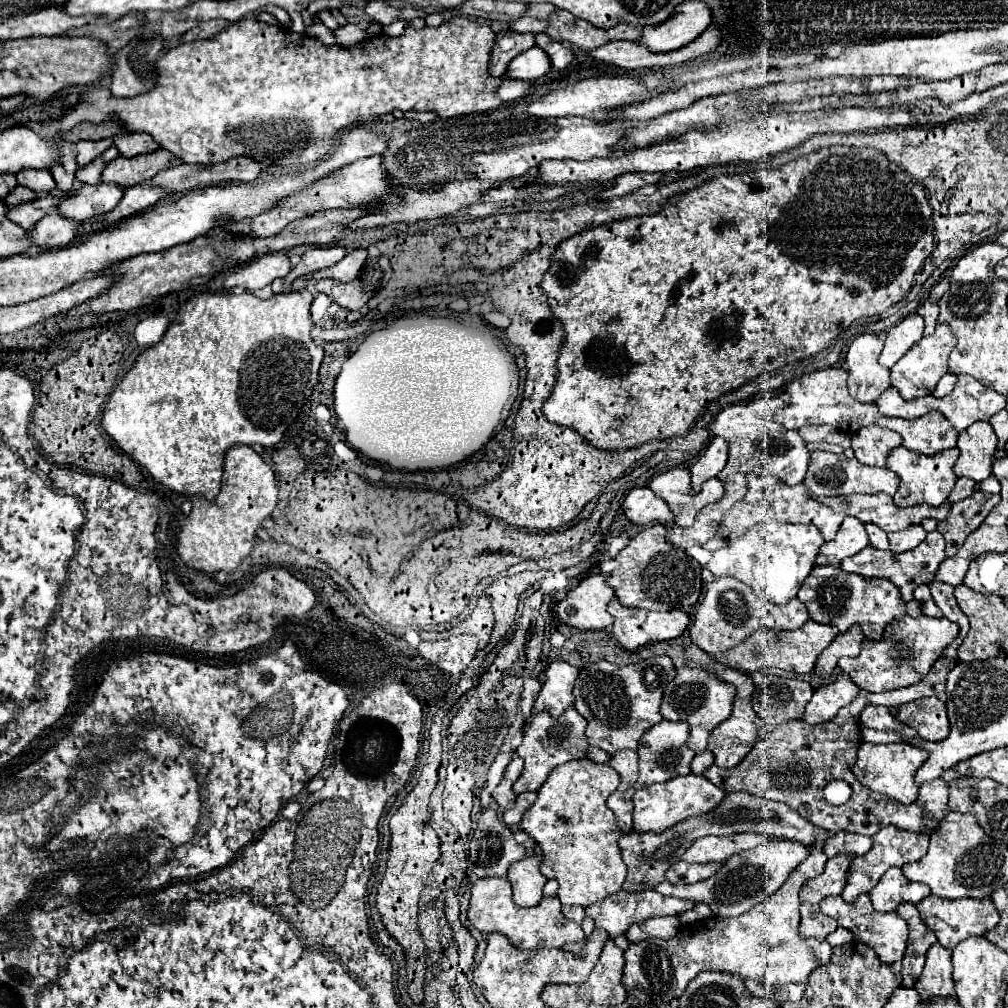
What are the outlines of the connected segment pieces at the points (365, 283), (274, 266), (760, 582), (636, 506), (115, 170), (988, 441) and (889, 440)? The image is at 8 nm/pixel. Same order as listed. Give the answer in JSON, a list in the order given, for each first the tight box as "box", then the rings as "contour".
[{"box":[329,255,393,309],"contour":[[[385,255],[369,257],[363,269],[359,271],[357,279],[353,279],[351,283],[333,281],[329,289],[329,297],[345,309],[361,309],[381,287],[387,285],[387,281],[391,279],[391,273],[393,269]]]},{"box":[225,253,291,291],"contour":[[[269,253],[261,259],[255,259],[243,267],[237,267],[227,279],[225,289],[241,285],[247,291],[263,289],[279,277],[285,277],[291,271],[289,257],[285,253]]]},{"box":[707,521,823,605],"contour":[[[765,521],[751,527],[741,539],[717,549],[707,569],[713,573],[713,577],[729,575],[743,581],[755,591],[759,599],[787,605],[793,597],[797,597],[801,583],[815,567],[815,557],[819,555],[821,545],[823,537],[819,535],[819,529],[815,525]]]},{"box":[623,487,673,525],"contour":[[[637,487],[631,489],[625,497],[623,511],[629,521],[635,525],[649,525],[649,523],[661,523],[669,525],[673,523],[673,515],[667,507],[667,503],[657,497],[649,487]]]},{"box":[101,149,181,189],"contour":[[[157,149],[147,155],[137,155],[133,159],[117,157],[111,163],[107,163],[107,167],[103,169],[101,181],[115,183],[115,185],[127,189],[137,183],[151,181],[159,171],[175,167],[179,163],[181,163],[181,159],[175,159],[169,151],[163,151],[163,149]]]},{"box":[953,421,997,481],"contour":[[[987,421],[973,423],[963,433],[959,433],[957,447],[961,451],[953,467],[957,477],[983,481],[991,475],[991,455],[997,447],[997,437]]]},{"box":[853,427,901,467],"contour":[[[863,427],[853,435],[855,459],[863,465],[885,467],[885,459],[891,449],[901,445],[901,435],[887,427]]]}]

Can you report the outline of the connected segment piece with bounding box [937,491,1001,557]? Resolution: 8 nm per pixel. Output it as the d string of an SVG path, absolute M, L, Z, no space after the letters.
M975 491L971 497L953 503L947 523L937 525L937 531L945 537L947 557L953 557L959 551L965 537L983 523L983 519L991 513L991 509L999 501L1001 501L1001 495Z

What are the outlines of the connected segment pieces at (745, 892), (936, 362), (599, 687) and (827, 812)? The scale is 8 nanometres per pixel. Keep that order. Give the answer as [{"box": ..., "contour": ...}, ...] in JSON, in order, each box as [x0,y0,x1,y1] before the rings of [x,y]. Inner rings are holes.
[{"box":[655,839,807,917],"contour":[[[775,839],[767,841],[755,849],[743,851],[739,855],[733,855],[711,879],[687,885],[687,887],[675,887],[667,881],[659,883],[655,891],[661,895],[671,895],[671,897],[681,897],[681,899],[691,899],[695,903],[705,903],[711,907],[715,915],[721,917],[739,917],[741,913],[747,913],[755,905],[763,903],[769,895],[773,895],[789,877],[789,873],[805,859],[807,845],[787,841],[787,839]]]},{"box":[891,325,957,399],"contour":[[[937,325],[935,333],[931,337],[923,337],[919,343],[915,343],[907,355],[903,355],[891,369],[891,385],[901,393],[903,399],[917,399],[917,397],[927,397],[935,391],[937,381],[949,371],[947,359],[949,353],[955,349],[957,339],[953,337],[951,329],[947,325]]]},{"box":[575,657,675,753],"contour":[[[649,657],[635,665],[613,665],[609,661],[597,661],[581,669],[575,681],[575,709],[589,721],[587,741],[607,753],[621,749],[637,751],[639,739],[645,731],[657,725],[663,717],[659,713],[665,685],[675,677],[675,667],[669,657]]]},{"box":[703,581,969,837],"contour":[[[931,581],[929,589],[931,589],[935,605],[943,611],[943,615],[947,619],[955,619],[957,625],[961,627],[961,631],[959,631],[959,637],[951,643],[951,647],[947,647],[943,657],[939,657],[935,661],[935,667],[931,667],[931,671],[927,673],[927,677],[923,681],[919,681],[915,687],[905,687],[905,689],[895,689],[895,691],[885,691],[885,693],[865,693],[863,691],[863,693],[859,693],[859,699],[855,699],[847,707],[843,707],[843,711],[839,711],[839,715],[835,715],[835,719],[831,723],[821,723],[815,727],[811,727],[805,721],[791,721],[791,723],[785,723],[779,727],[765,725],[765,729],[759,733],[759,739],[757,739],[753,751],[737,767],[719,769],[717,765],[711,765],[709,769],[703,771],[703,777],[713,781],[717,787],[723,787],[727,793],[745,791],[749,795],[757,795],[757,797],[763,797],[769,801],[783,801],[799,815],[811,819],[811,823],[815,823],[827,831],[833,831],[833,833],[851,831],[851,833],[871,837],[877,831],[881,831],[883,827],[895,825],[901,831],[911,831],[911,833],[917,831],[917,833],[931,835],[931,831],[951,811],[947,805],[949,789],[943,779],[933,779],[929,783],[923,783],[919,787],[919,799],[911,805],[903,805],[887,795],[879,795],[879,793],[871,791],[869,787],[861,785],[851,771],[851,763],[855,763],[857,747],[861,745],[861,737],[859,737],[861,709],[867,703],[897,707],[901,703],[909,703],[909,701],[915,701],[921,697],[941,695],[945,691],[947,673],[957,665],[957,649],[959,649],[961,641],[967,637],[969,621],[955,601],[953,585],[949,585],[949,583],[945,585],[941,581]],[[831,779],[843,779],[845,783],[851,785],[853,793],[845,805],[835,807],[823,799],[823,789]]]}]

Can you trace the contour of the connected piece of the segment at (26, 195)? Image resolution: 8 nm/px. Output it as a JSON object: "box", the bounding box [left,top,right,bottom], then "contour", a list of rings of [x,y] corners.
{"box":[5,185,37,207],"contour":[[[17,185],[7,197],[5,197],[5,205],[7,207],[15,207],[19,203],[29,203],[31,199],[37,199],[37,193],[35,191],[29,191],[27,187],[23,185]]]}

